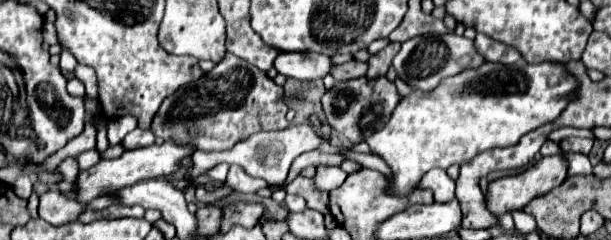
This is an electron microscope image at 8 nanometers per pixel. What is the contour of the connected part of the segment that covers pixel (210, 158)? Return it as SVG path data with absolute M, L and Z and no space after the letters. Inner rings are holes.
M304 123L304 125L290 125L282 131L270 131L270 133L256 133L240 143L236 143L232 149L228 151L220 151L220 153L206 153L206 151L196 151L192 155L194 161L194 169L190 171L190 175L198 177L204 175L208 169L212 169L218 163L228 163L228 165L240 165L246 169L246 173L254 175L254 177L262 177L264 181L268 181L270 185L280 187L286 181L288 169L292 165L292 161L312 149L318 149L326 139L322 139L312 125Z

